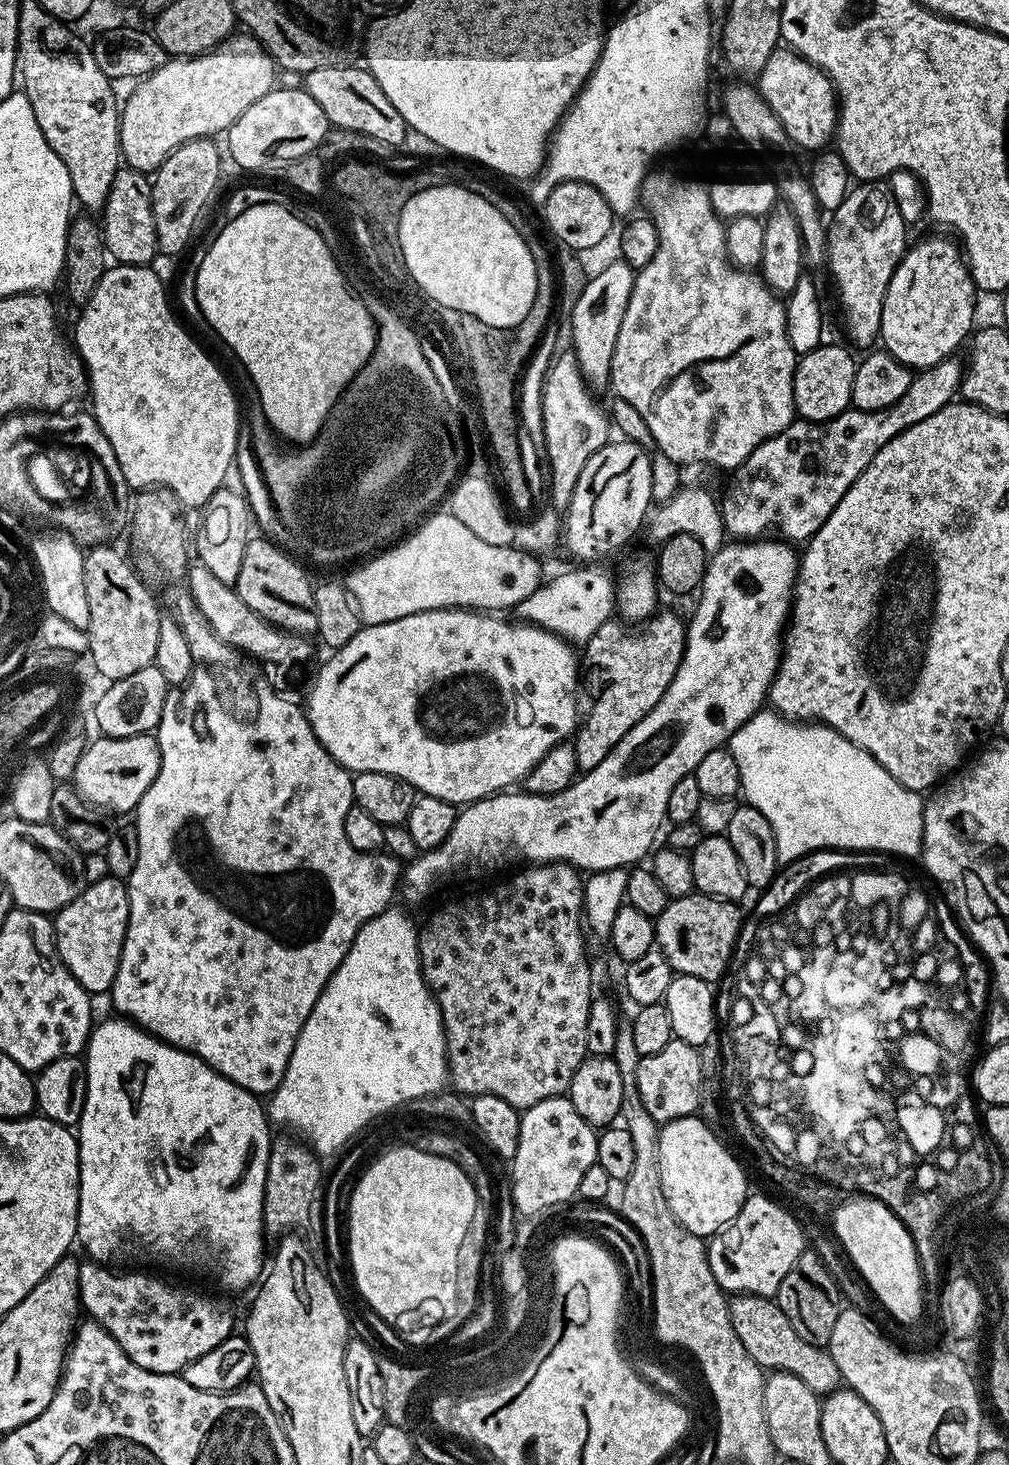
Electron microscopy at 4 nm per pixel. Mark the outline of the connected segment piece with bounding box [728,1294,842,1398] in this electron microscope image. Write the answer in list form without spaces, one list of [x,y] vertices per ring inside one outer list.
[[[736,1294],[729,1299],[728,1309],[734,1334],[742,1338],[742,1346],[746,1346],[746,1354],[750,1354],[750,1358],[754,1358],[754,1362],[758,1362],[761,1368],[797,1375],[821,1398],[841,1387],[838,1365],[834,1363],[834,1358],[828,1353],[827,1347],[819,1348],[806,1342],[806,1338],[801,1338],[798,1330],[790,1326],[786,1314],[782,1314],[775,1299],[767,1296]]]

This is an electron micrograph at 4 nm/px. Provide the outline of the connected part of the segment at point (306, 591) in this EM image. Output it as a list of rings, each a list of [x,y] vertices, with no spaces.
[[[268,538],[249,539],[246,546],[246,554],[242,554],[242,570],[238,570],[238,578],[235,582],[235,590],[238,598],[246,602],[254,614],[258,614],[266,622],[270,622],[275,628],[283,628],[285,632],[293,634],[310,634],[316,632],[316,611],[314,610],[313,581],[308,581],[308,576],[283,552],[283,547],[277,546]]]

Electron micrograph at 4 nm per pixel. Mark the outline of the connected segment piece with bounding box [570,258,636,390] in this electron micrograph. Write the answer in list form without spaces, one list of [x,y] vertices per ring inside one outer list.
[[[621,259],[606,265],[589,279],[570,317],[571,349],[575,352],[584,380],[593,390],[607,389],[611,381],[614,343],[617,342],[622,317],[633,292],[635,269]]]

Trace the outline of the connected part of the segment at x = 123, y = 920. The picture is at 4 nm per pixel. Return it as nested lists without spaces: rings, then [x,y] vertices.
[[[113,875],[88,884],[65,908],[55,913],[56,949],[64,965],[90,994],[107,993],[118,974],[128,925],[128,886]]]

